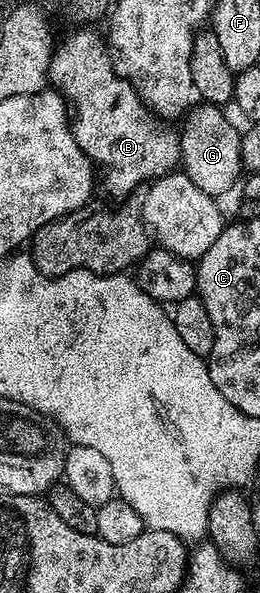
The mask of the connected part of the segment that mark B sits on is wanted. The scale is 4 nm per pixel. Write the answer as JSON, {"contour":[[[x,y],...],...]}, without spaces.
{"contour":[[[78,30],[66,39],[61,39],[60,48],[55,49],[50,61],[49,85],[66,99],[72,111],[74,142],[90,157],[95,167],[102,166],[100,186],[115,200],[126,199],[138,187],[145,187],[155,178],[162,178],[179,165],[182,139],[173,125],[167,124],[157,114],[151,112],[134,85],[127,78],[119,76],[114,68],[114,60],[107,43],[94,30]]]}

